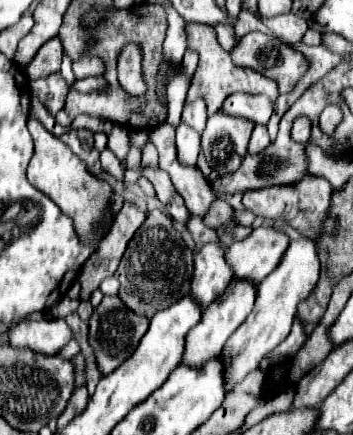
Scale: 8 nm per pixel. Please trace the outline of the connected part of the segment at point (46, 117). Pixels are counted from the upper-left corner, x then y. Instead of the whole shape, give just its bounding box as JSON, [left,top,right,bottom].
[30,101,64,135]

